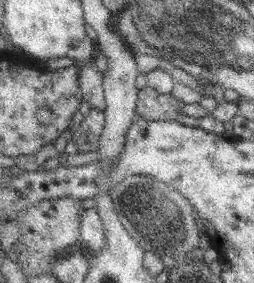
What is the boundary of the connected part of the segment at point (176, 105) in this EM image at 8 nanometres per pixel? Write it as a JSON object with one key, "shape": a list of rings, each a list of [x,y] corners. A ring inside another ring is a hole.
{"shape":[[[151,87],[139,90],[136,103],[136,117],[144,120],[178,120],[182,113],[183,101],[172,93],[162,95]]]}

